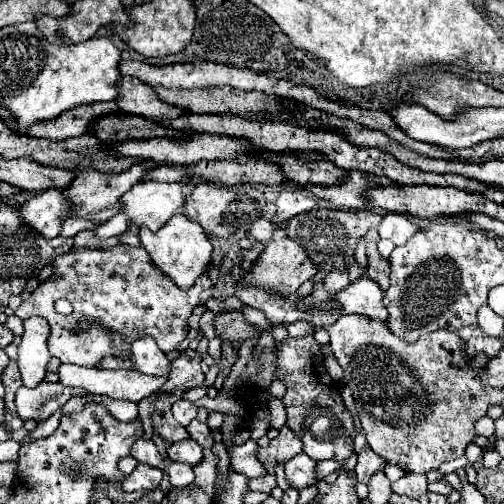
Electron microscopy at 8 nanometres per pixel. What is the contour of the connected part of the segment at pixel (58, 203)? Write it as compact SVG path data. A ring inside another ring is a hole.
M48 189L44 193L34 195L20 207L20 219L24 225L38 231L42 237L52 239L58 237L64 215L72 205L64 199L62 191Z

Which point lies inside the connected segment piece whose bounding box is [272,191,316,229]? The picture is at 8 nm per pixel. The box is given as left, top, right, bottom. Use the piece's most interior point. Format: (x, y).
(290, 203)

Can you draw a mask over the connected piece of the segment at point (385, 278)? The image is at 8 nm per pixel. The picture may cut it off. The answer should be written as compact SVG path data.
M366 243L368 255L368 277L376 281L383 291L390 286L390 264L376 249L376 243Z

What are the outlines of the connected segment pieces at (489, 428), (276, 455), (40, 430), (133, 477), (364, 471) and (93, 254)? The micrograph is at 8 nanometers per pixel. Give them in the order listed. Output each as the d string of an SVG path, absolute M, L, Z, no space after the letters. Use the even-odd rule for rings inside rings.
M482 417L474 423L474 431L476 431L476 435L490 437L490 435L494 435L494 421L490 417Z
M286 425L280 429L280 435L270 441L268 447L256 449L256 457L268 473L274 473L274 467L278 463L286 463L298 453L302 453L302 443Z
M58 409L58 411L54 411L48 419L38 421L38 427L36 427L32 433L28 433L28 437L26 437L22 443L34 443L34 441L38 441L38 439L50 437L50 435L58 429L58 425L60 425L60 417L62 417L62 411Z
M138 463L138 467L130 475L126 475L126 479L122 481L122 489L124 491L152 491L152 489L158 489L160 481L162 481L160 469Z
M366 445L366 447L362 447L362 449L358 451L358 463L356 463L354 473L356 473L358 481L368 483L368 479L370 479L374 473L384 471L384 465L386 465L386 461L380 459L380 455L376 455L376 453Z
M116 245L110 249L72 249L68 255L60 255L54 263L54 273L50 279L40 283L40 287L26 299L18 309L16 315L20 319L28 319L32 315L40 315L50 323L50 337L48 337L48 351L58 357L62 363L74 363L82 367L96 367L104 357L118 357L126 359L132 357L130 343L140 337L154 337L158 347L168 353L178 347L186 339L186 325L188 315L192 309L200 303L200 293L208 287L212 287L208 275L202 275L196 285L188 291L176 287L172 279L168 279L160 269L154 267L150 255L144 251L144 247L130 247L130 245ZM56 299L68 299L74 307L70 315L58 315L54 311ZM74 325L81 325L84 330L78 335L72 331Z

